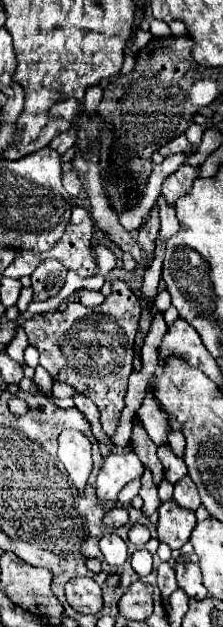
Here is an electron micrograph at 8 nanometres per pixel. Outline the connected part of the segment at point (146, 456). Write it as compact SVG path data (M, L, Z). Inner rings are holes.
M136 417L132 419L132 437L130 437L130 445L134 447L134 453L138 455L138 459L144 463L146 469L152 471L152 479L156 485L160 485L160 481L164 479L164 467L156 455L156 447L150 441L146 429L136 421Z

